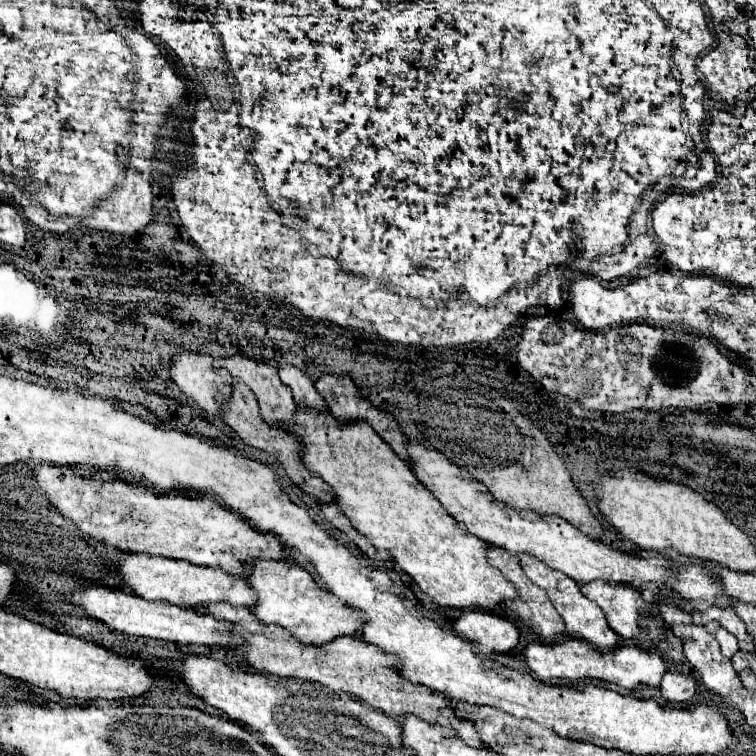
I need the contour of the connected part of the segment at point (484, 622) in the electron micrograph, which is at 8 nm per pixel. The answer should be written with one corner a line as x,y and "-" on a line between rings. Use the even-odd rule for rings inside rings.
481,610
465,612
455,620
453,628
459,636
477,644
483,654
507,654
519,642
519,632
513,622

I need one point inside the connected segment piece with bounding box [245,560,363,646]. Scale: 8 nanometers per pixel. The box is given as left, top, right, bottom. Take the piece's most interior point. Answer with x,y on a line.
286,594

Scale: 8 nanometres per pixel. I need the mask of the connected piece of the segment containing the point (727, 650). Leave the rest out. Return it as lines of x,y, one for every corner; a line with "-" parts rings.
719,630
717,632
717,642
721,644
721,654
725,656
725,658
733,658
735,654
737,654
737,650
739,650
739,644
737,644
737,640
727,632
727,630

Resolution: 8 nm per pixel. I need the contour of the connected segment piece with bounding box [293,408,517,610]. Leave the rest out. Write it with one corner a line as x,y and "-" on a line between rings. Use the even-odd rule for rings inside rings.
297,408
297,430
293,434
299,434
305,442
305,454
303,462
311,472
317,472
329,486
331,492
337,496
337,506
345,512
345,516
351,520
355,530
359,530
363,536
371,540
371,544
377,550
389,550
395,558
397,566
405,570
417,586
431,596
437,604
449,606
449,608
495,608
497,604
505,600
517,598
517,588
503,578
501,570
489,564
487,560
487,542
481,538
469,534
465,524
457,522
443,504
433,496
433,492
417,480
413,470
403,462
391,448
373,432
373,428
365,422
355,422
349,426
337,426
335,418
325,414
313,414
311,410

